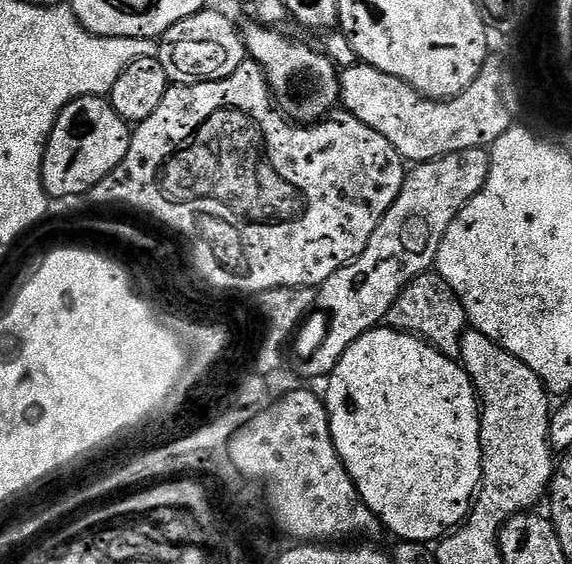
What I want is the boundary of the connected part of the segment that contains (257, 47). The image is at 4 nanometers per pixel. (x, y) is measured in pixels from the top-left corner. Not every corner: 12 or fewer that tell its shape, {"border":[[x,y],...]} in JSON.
{"border":[[258,23],[246,56],[284,117],[322,121],[340,104],[326,53]]}

